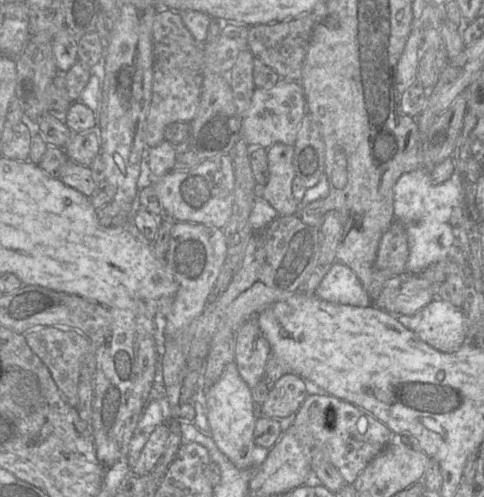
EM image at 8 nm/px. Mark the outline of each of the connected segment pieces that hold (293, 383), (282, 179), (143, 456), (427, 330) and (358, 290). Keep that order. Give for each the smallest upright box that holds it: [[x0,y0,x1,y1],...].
[[257,372,307,418],[258,142,300,215],[131,423,169,475],[411,299,468,353],[315,261,373,307]]

